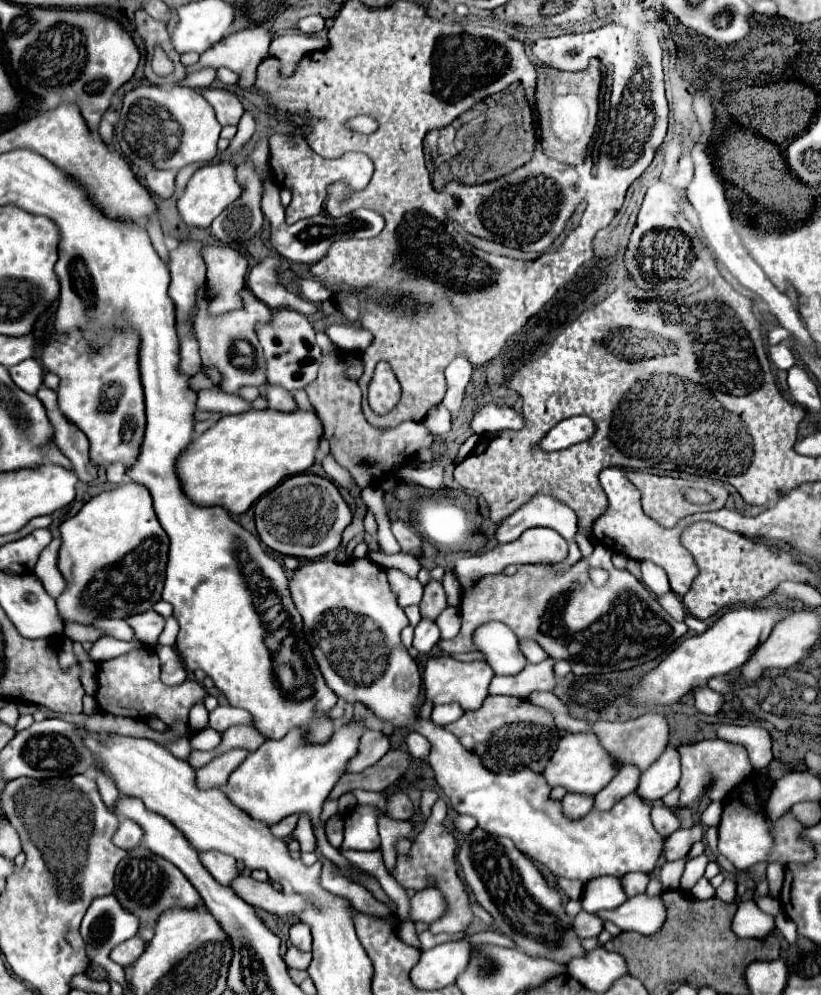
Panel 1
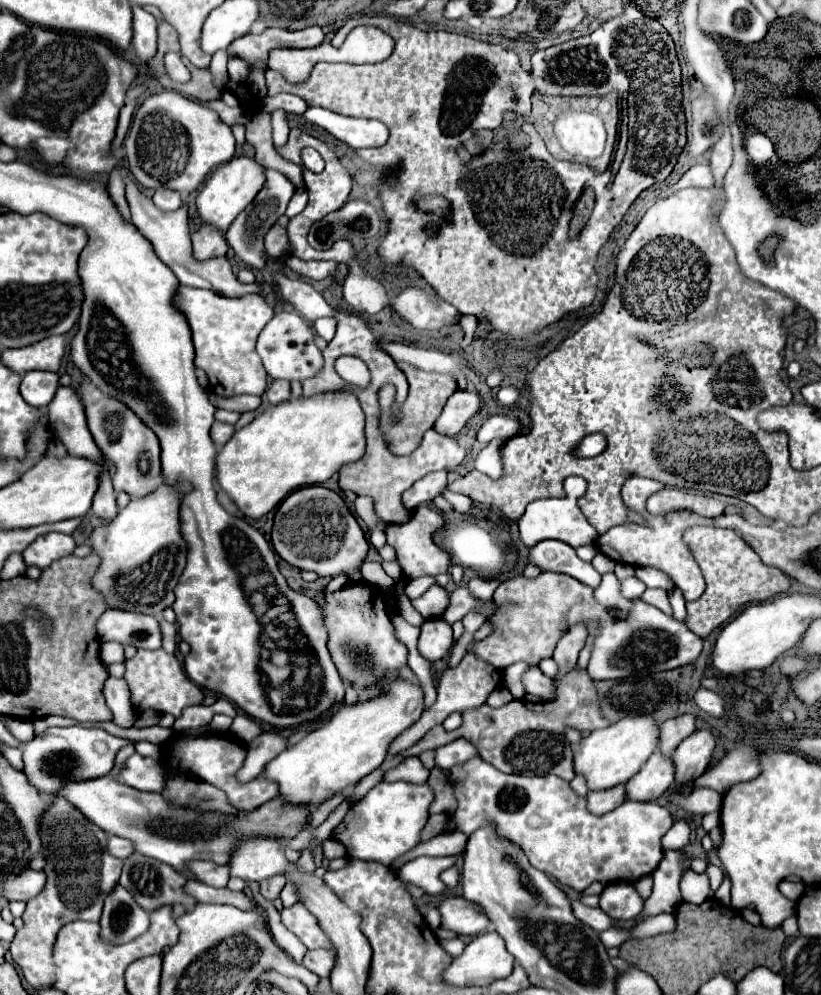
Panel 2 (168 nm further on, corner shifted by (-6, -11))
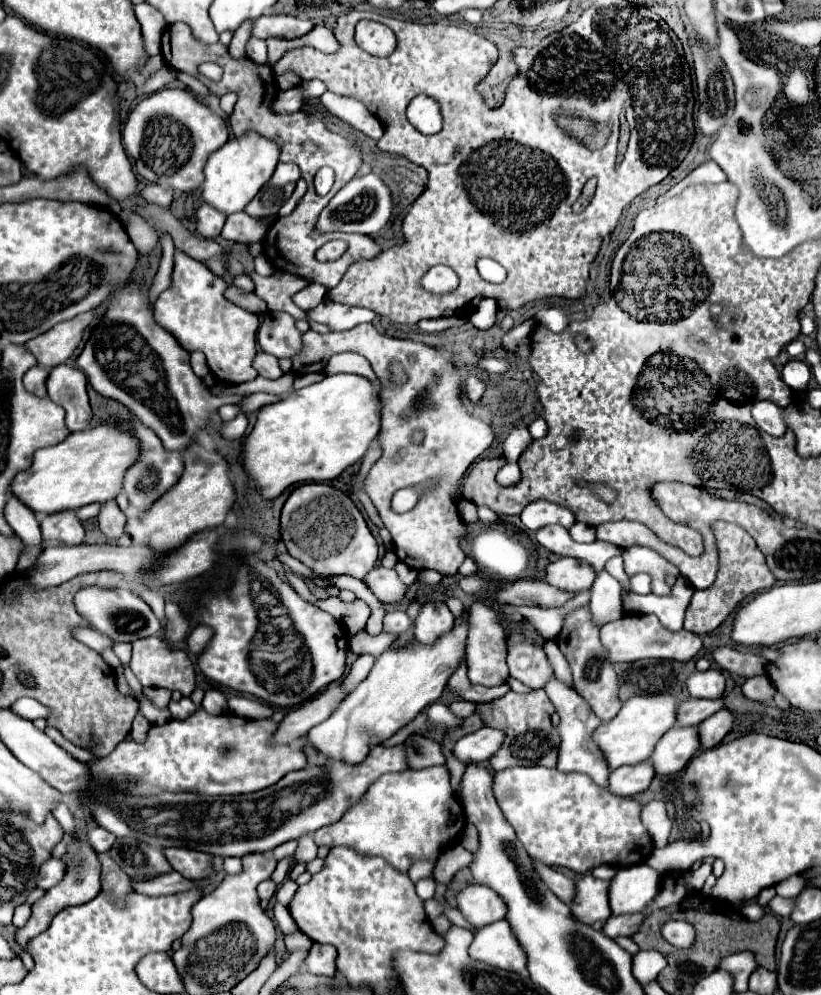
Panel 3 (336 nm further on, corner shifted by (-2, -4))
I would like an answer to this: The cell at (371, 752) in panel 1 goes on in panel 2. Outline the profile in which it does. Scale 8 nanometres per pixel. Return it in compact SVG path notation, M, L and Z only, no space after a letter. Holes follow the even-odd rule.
M466 654L464 660L456 666L456 668L446 668L440 676L440 684L436 688L438 692L438 698L436 702L430 706L430 708L424 708L422 716L410 726L406 728L400 736L396 736L396 740L392 740L390 748L388 748L388 756L396 756L404 750L408 750L410 746L414 746L430 728L442 724L450 714L458 712L466 712L466 710L472 710L472 708L480 708L486 704L486 698L490 696L490 692L500 684L500 672L496 668L492 668L490 664L484 664L482 660L478 660L474 654Z

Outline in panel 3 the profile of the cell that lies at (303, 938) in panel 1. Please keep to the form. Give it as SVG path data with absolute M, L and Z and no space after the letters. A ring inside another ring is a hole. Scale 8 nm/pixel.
M314 943L310 949L310 955L306 959L306 967L314 975L326 975L334 977L336 975L336 949L334 945L320 945Z

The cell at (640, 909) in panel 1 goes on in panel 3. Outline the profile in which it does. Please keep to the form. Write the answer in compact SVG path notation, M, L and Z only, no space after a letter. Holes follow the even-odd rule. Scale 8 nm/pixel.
M534 859L534 869L538 873L538 877L548 885L548 889L564 903L570 903L574 899L574 893L576 893L576 887L574 887L574 881L570 877L566 877L564 873L548 867L548 865L542 865L540 861Z

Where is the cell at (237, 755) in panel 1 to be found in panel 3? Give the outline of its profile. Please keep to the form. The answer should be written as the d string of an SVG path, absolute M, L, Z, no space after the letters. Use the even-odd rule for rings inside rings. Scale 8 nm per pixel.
M342 683L328 685L322 693L318 693L314 699L306 701L296 711L288 713L284 721L280 723L280 733L276 733L278 743L292 743L300 735L308 733L314 725L324 721L328 715L332 715L332 709L344 701L346 691L342 689Z

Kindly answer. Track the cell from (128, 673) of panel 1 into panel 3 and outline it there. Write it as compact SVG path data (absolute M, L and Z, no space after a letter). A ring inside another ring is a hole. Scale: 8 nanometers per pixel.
M152 635L132 643L130 669L144 687L168 687L172 691L180 691L186 697L194 691L194 665L190 657L184 651L170 647L160 635Z

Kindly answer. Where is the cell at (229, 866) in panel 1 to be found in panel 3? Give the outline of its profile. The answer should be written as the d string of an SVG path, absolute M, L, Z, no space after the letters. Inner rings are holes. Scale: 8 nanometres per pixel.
M166 847L162 849L168 863L174 871L182 873L192 881L206 881L212 877L210 873L210 855L186 847Z

